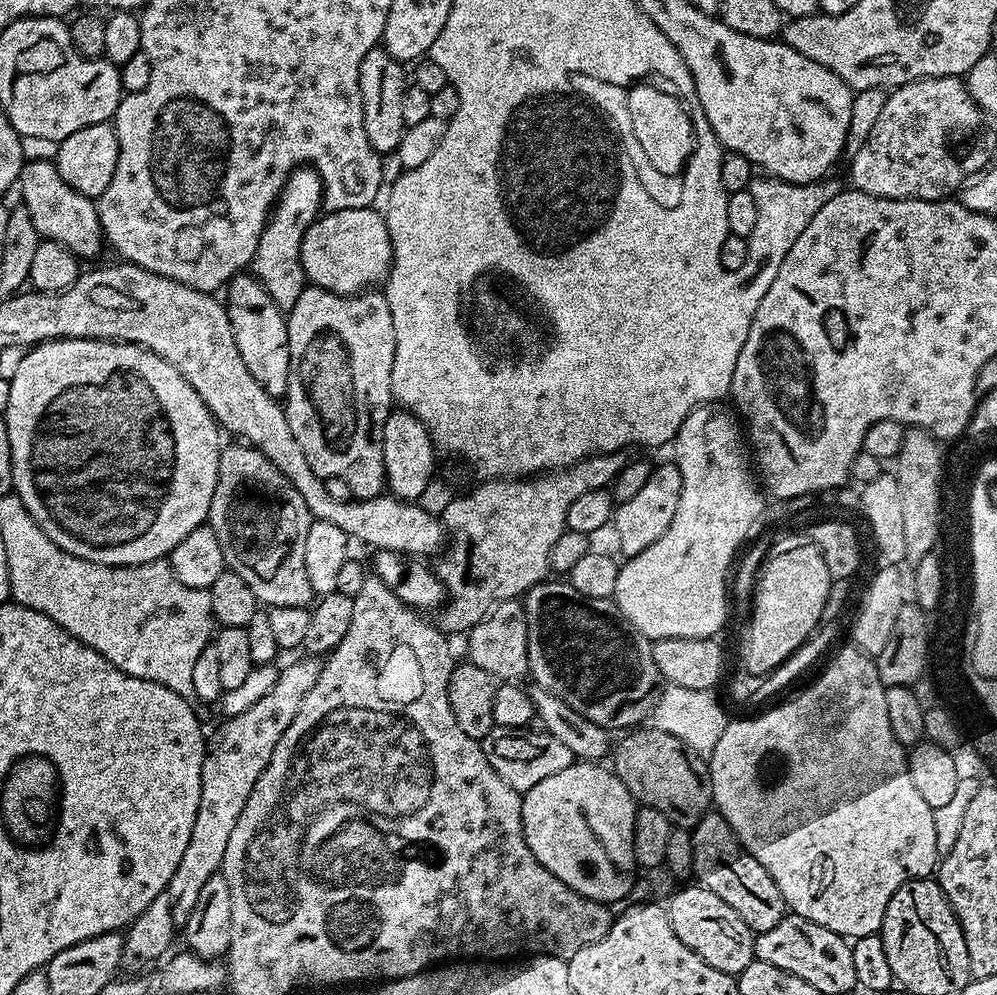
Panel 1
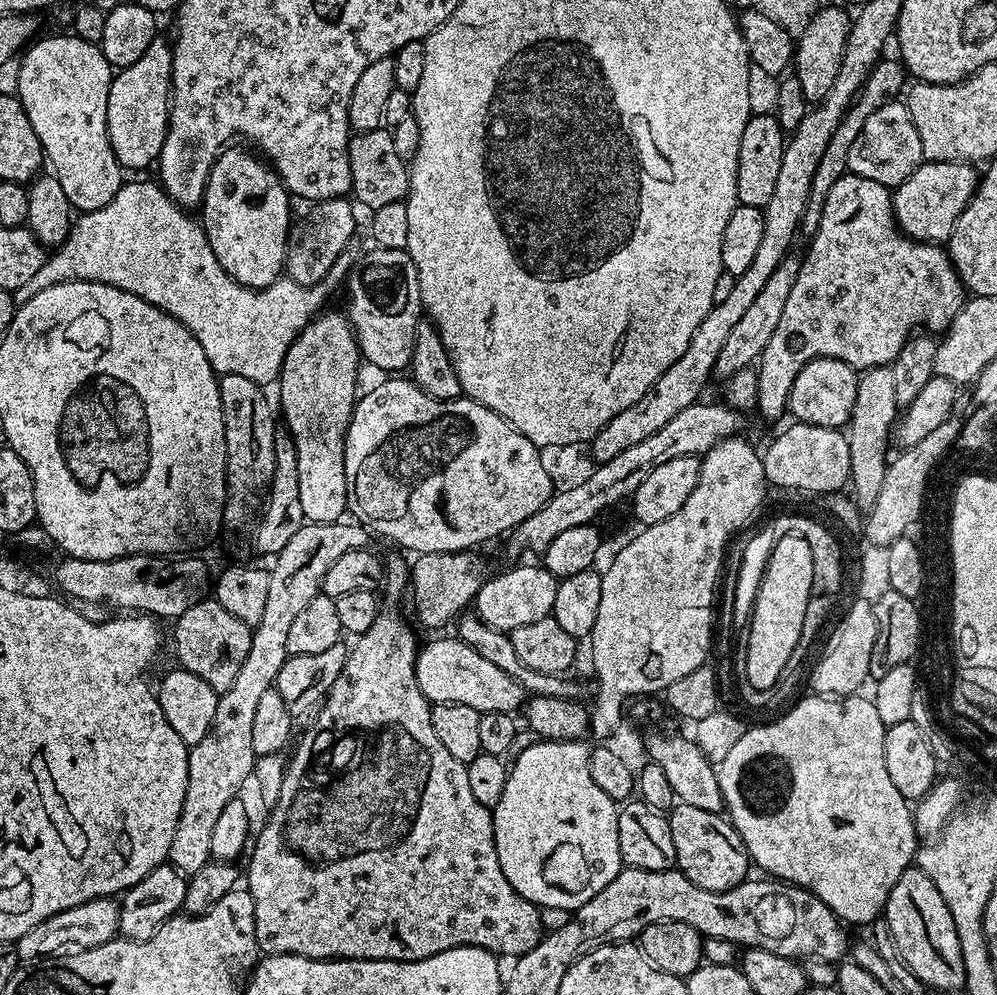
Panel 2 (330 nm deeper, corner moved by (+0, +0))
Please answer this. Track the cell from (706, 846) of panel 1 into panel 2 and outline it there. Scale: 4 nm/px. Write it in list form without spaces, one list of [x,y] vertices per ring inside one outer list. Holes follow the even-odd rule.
[[[677,803],[668,816],[670,834],[674,838],[674,854],[676,855],[676,868],[694,882],[694,886],[702,886],[702,890],[725,892],[734,886],[749,879],[750,857],[742,838],[737,834],[736,828],[723,815],[717,812],[701,810],[696,806],[686,806]]]

